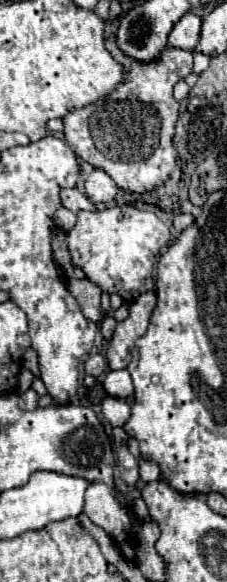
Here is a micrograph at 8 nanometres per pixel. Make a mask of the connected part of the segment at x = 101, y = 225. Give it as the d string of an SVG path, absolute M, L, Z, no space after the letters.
M115 205L103 211L79 211L75 227L65 237L73 267L85 271L87 279L99 289L117 293L125 303L133 303L141 293L153 291L153 265L159 259L161 247L171 241L169 227L149 211L139 211L131 205Z

